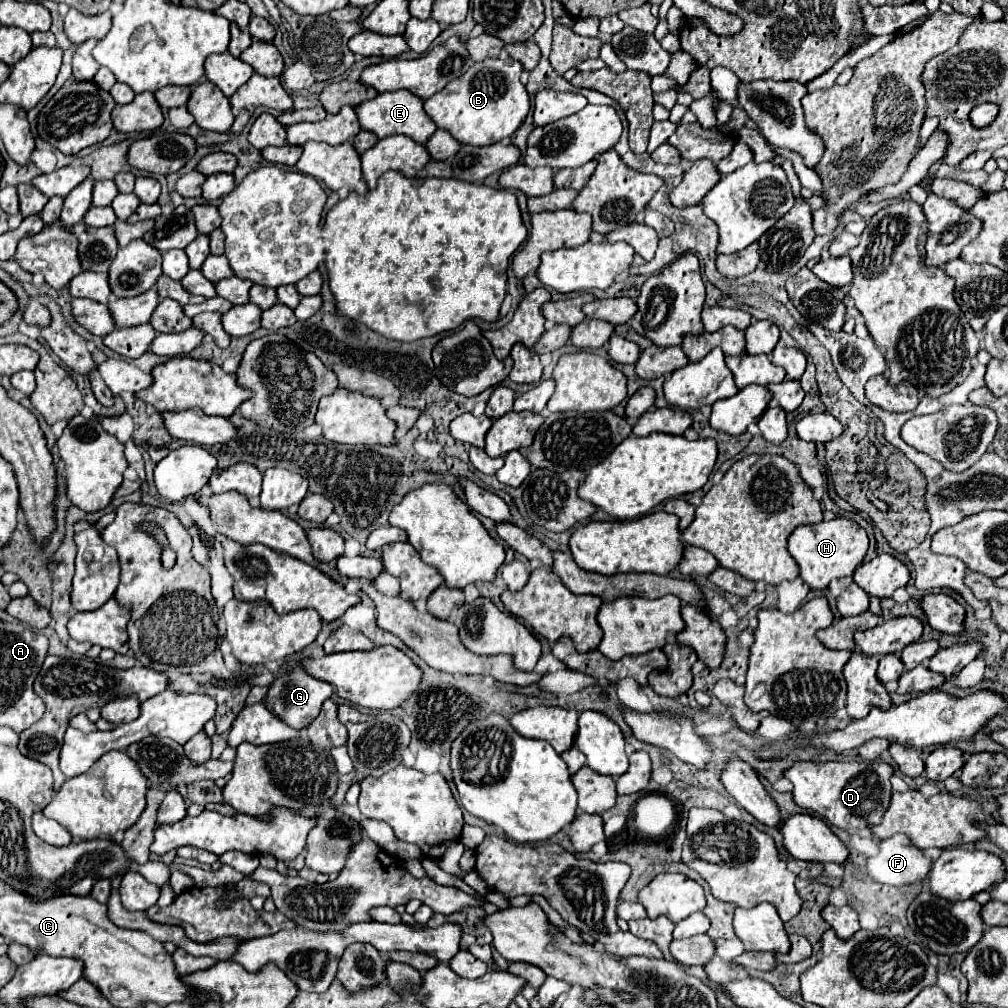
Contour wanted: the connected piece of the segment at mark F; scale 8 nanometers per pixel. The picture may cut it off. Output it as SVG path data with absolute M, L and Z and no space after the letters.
M895 834L887 840L879 840L879 852L867 858L867 874L891 886L901 886L909 882L919 882L929 866L931 860L923 856L919 848L915 848L907 836Z

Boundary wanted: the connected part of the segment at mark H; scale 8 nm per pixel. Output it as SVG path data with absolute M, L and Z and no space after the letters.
M849 518L823 520L813 526L797 526L789 536L789 554L795 558L801 578L813 590L823 590L831 580L851 576L855 568L863 562L869 542L865 530Z

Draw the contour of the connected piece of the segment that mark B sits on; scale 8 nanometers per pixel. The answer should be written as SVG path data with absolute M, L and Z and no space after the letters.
M491 58L491 60L477 62L463 76L459 76L451 84L447 84L447 88L443 88L443 92L437 92L435 96L431 96L425 102L425 112L433 118L437 128L449 130L451 136L455 136L461 144L487 146L487 144L507 140L521 126L521 122L525 120L525 116L529 114L529 108L531 108L531 98L519 80L521 72L523 72L523 66L511 58L507 58L507 60Z

